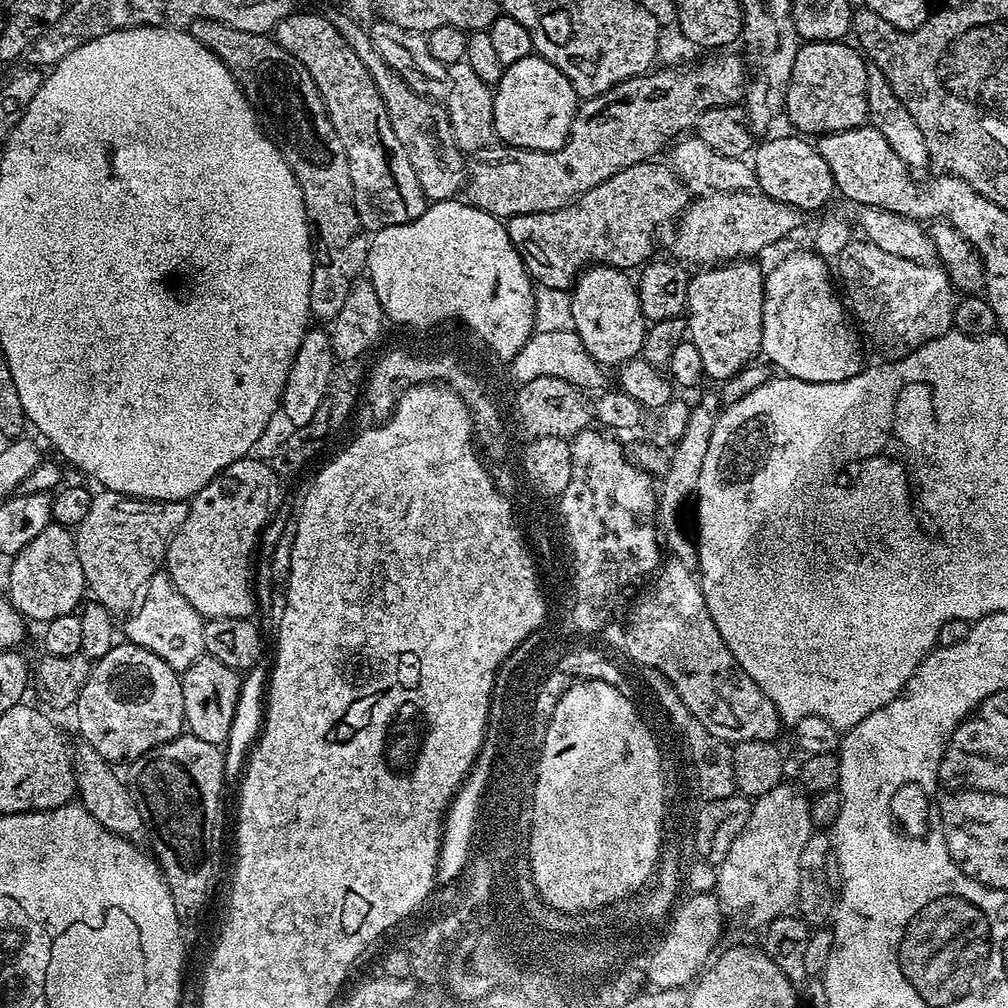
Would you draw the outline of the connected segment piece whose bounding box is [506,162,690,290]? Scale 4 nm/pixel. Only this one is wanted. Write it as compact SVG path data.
M645 162L626 166L614 178L606 178L598 186L586 190L586 194L571 204L549 212L518 214L507 217L506 227L510 242L518 250L524 269L533 281L542 287L571 289L589 266L607 266L621 270L636 270L653 259L656 248L656 232L671 229L679 221L690 203L690 193L680 177L667 163Z

